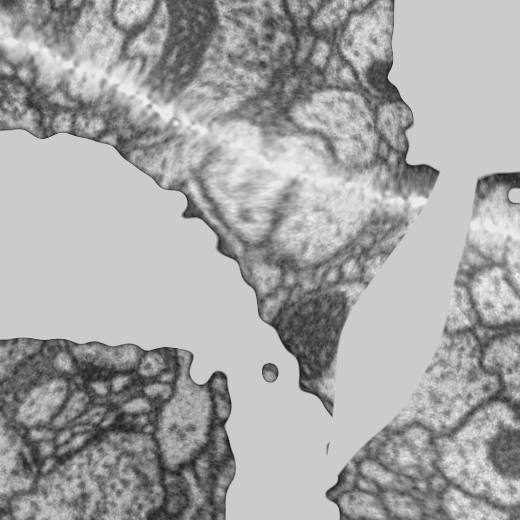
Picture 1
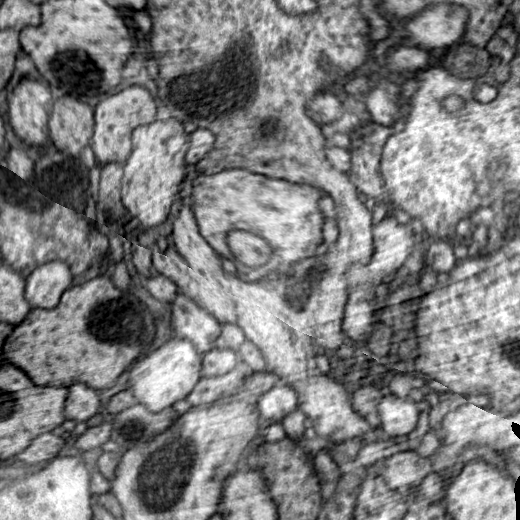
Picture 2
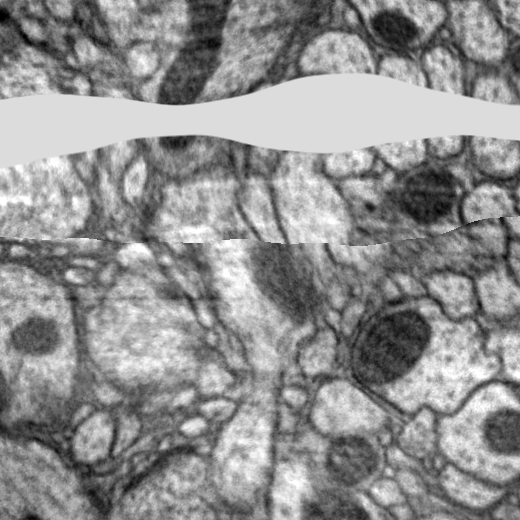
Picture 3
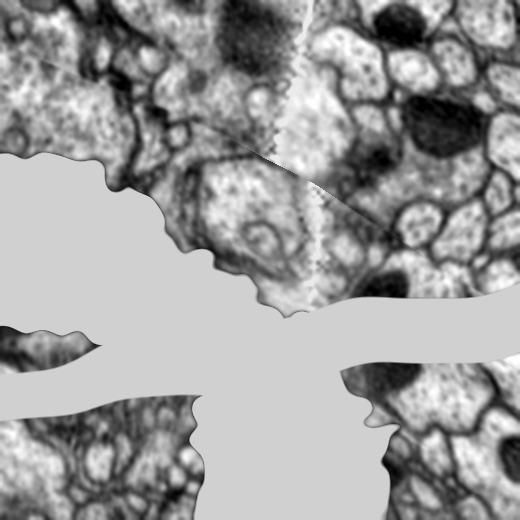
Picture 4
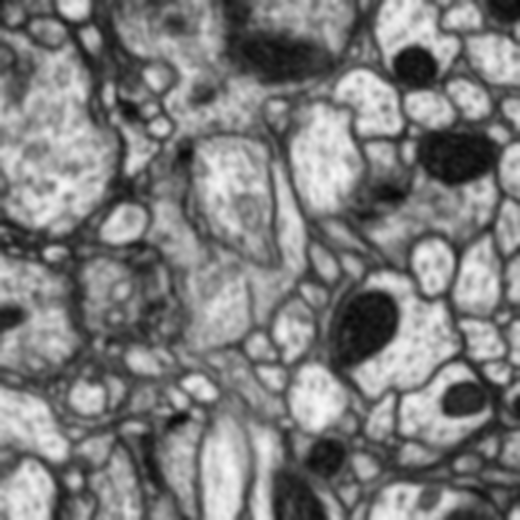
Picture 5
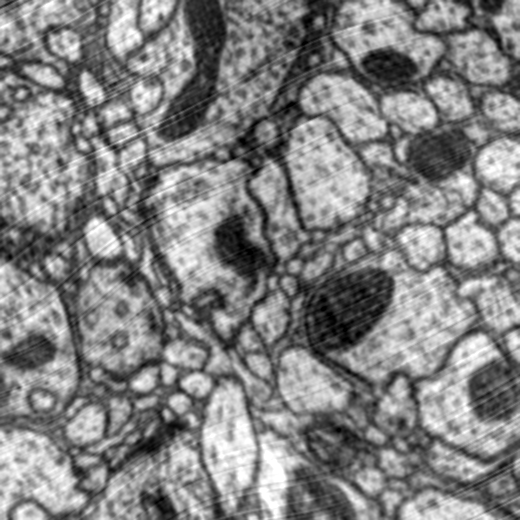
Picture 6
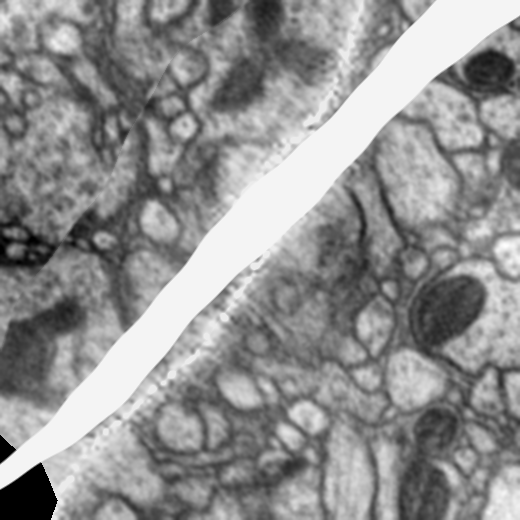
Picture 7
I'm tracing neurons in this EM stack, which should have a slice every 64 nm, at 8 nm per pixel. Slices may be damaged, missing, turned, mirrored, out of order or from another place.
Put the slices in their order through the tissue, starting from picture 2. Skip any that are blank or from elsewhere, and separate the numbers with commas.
2, 4, 5, 7, 6, 3, 1

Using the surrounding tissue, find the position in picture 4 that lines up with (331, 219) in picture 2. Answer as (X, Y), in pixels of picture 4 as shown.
(189, 193)

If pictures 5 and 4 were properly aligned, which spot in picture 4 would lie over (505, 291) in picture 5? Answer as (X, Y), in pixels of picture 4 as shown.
(489, 237)

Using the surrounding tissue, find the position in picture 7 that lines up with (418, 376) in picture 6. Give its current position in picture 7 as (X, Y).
(506, 368)

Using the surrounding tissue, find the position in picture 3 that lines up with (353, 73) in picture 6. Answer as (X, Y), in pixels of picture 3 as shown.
(360, 30)

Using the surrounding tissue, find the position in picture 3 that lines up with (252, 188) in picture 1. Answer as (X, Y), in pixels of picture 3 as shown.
(264, 210)

